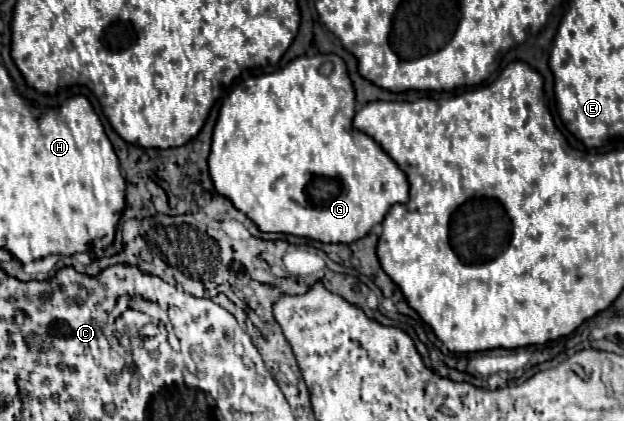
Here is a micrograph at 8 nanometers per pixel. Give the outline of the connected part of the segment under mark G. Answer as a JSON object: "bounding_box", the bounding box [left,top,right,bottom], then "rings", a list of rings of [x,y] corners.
{"bounding_box":[208,54,410,242],"rings":[[[316,54],[316,56],[298,56],[292,62],[288,62],[284,68],[276,68],[274,72],[266,72],[260,76],[250,76],[246,80],[240,80],[238,86],[228,94],[228,98],[222,102],[218,122],[214,126],[214,136],[212,136],[212,152],[208,158],[208,168],[210,168],[210,178],[214,182],[214,188],[218,194],[226,196],[232,200],[232,204],[248,214],[262,232],[282,232],[282,234],[292,234],[292,236],[304,236],[312,238],[318,242],[356,242],[364,238],[372,226],[380,224],[386,216],[386,212],[394,204],[406,204],[408,202],[408,192],[410,184],[406,174],[396,166],[396,162],[382,150],[378,142],[374,142],[368,134],[356,130],[352,126],[354,118],[354,106],[356,106],[356,92],[352,86],[352,80],[348,76],[348,68],[344,60],[336,54]]]}

